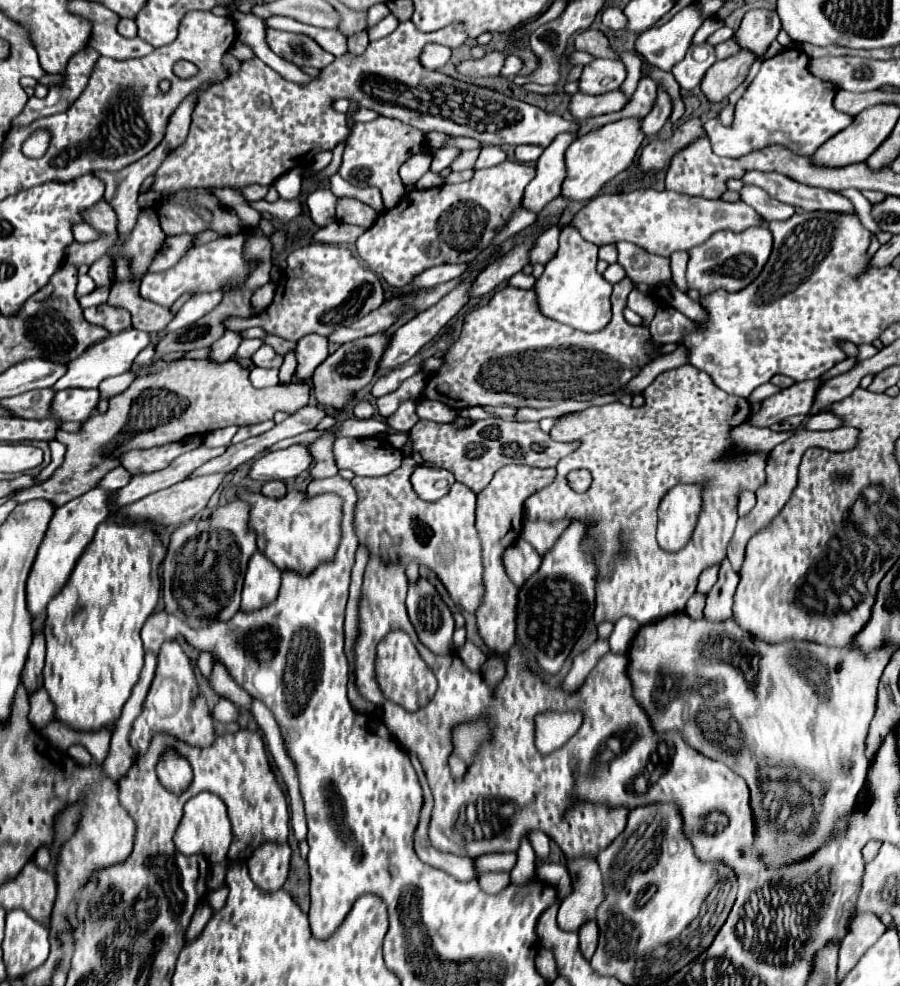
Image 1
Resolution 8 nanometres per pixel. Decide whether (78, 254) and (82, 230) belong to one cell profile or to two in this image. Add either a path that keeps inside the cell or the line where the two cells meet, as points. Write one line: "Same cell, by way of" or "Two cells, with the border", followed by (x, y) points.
Two cells, with the border (75, 242), (77, 242), (78, 244), (90, 244), (92, 242), (100, 240), (100, 238), (103, 235)

